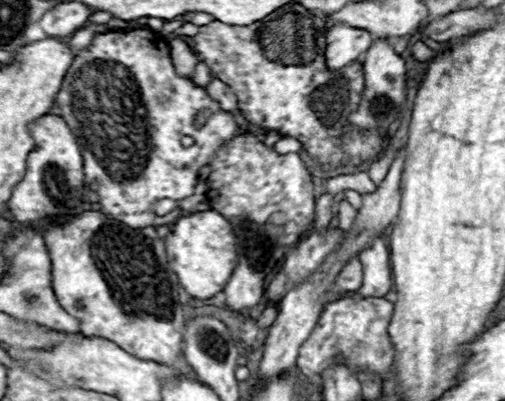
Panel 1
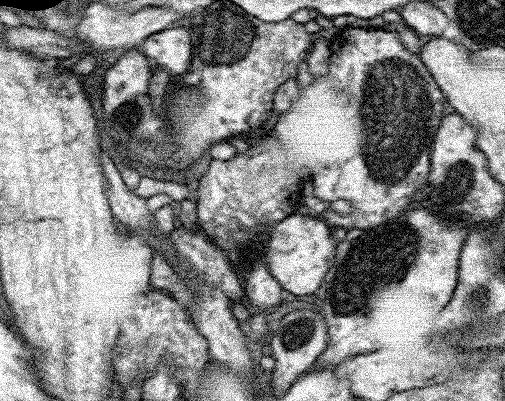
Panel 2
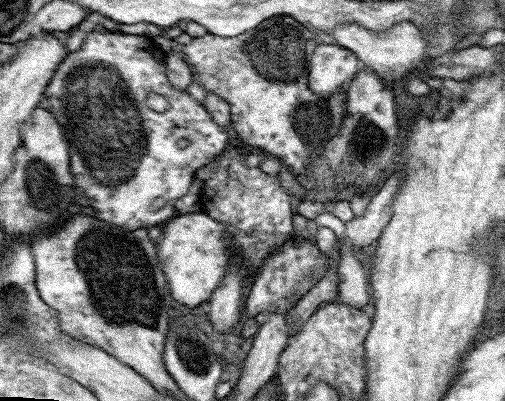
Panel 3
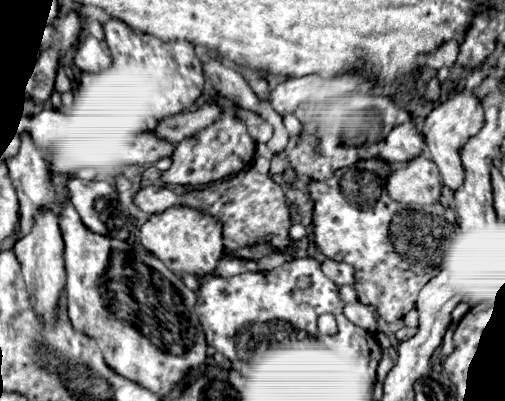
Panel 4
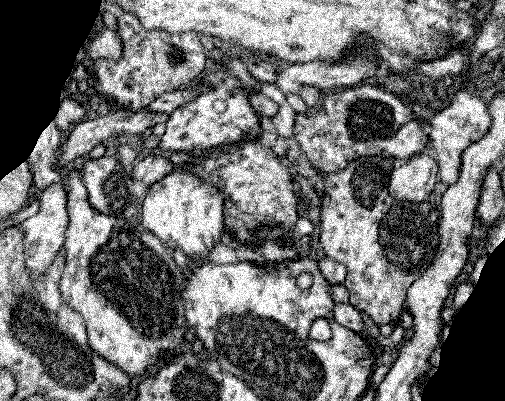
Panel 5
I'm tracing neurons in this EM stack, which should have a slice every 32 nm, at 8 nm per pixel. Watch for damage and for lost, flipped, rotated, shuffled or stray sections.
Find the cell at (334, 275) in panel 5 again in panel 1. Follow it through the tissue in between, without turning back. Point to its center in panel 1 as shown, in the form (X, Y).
(218, 91)

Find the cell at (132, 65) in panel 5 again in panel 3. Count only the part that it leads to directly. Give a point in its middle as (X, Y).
(329, 347)

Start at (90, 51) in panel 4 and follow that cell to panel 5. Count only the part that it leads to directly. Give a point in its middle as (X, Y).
(106, 44)

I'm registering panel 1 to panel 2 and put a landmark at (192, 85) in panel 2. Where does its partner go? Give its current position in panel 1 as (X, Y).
(320, 83)

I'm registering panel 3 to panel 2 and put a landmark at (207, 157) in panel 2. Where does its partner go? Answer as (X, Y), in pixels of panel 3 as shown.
(284, 173)

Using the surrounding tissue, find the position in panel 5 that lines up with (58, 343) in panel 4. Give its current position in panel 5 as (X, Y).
(46, 315)

